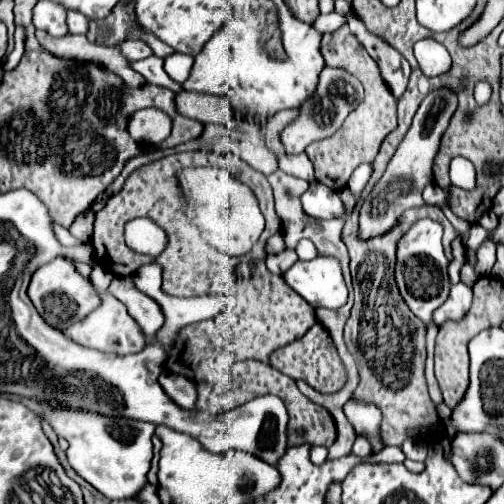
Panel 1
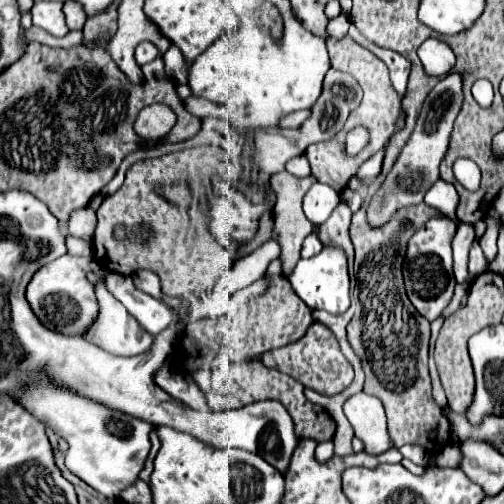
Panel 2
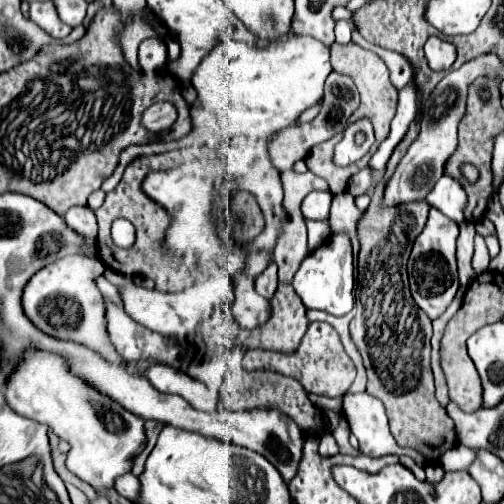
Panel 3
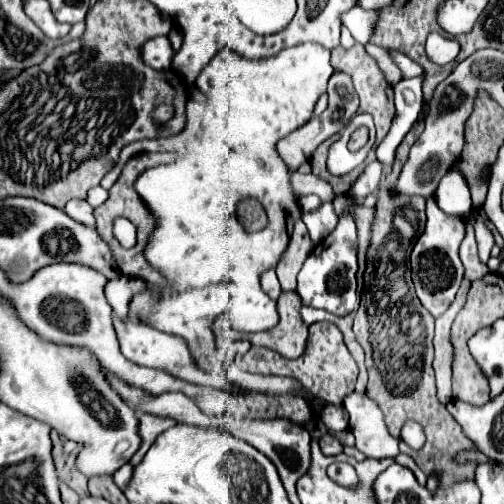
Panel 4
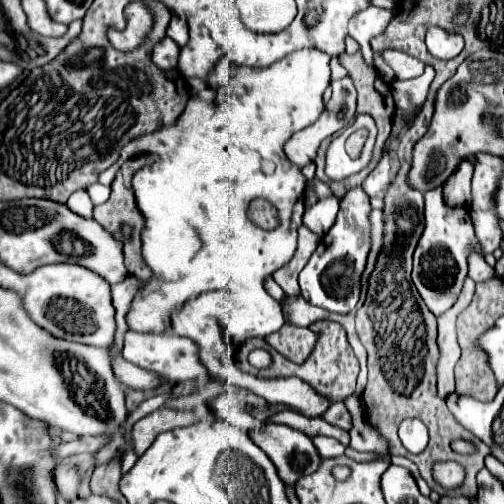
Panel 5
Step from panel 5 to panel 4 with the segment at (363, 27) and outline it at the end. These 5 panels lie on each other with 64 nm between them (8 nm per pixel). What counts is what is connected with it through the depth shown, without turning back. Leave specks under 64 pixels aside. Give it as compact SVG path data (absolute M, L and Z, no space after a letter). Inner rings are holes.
M358 6L348 10L348 12L344 12L344 16L342 16L342 24L348 26L348 30L352 32L354 40L360 42L360 44L368 42L376 20L378 20L376 10L362 10Z

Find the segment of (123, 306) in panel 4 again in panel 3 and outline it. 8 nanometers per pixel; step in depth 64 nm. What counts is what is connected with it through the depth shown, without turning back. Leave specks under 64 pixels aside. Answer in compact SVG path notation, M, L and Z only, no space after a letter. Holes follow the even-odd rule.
M98 276L98 278L96 278L96 286L100 288L100 292L102 292L106 298L112 298L116 304L122 304L118 288L116 288L116 286L112 286L104 276Z

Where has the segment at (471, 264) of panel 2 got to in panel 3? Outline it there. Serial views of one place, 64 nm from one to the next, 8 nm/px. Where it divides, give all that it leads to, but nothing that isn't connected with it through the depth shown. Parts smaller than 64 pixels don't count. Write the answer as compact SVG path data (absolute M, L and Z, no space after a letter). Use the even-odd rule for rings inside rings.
M476 236L476 240L474 240L474 258L472 258L474 272L482 274L484 270L488 270L488 262L490 262L490 256L488 256L488 248L484 244L484 238Z

